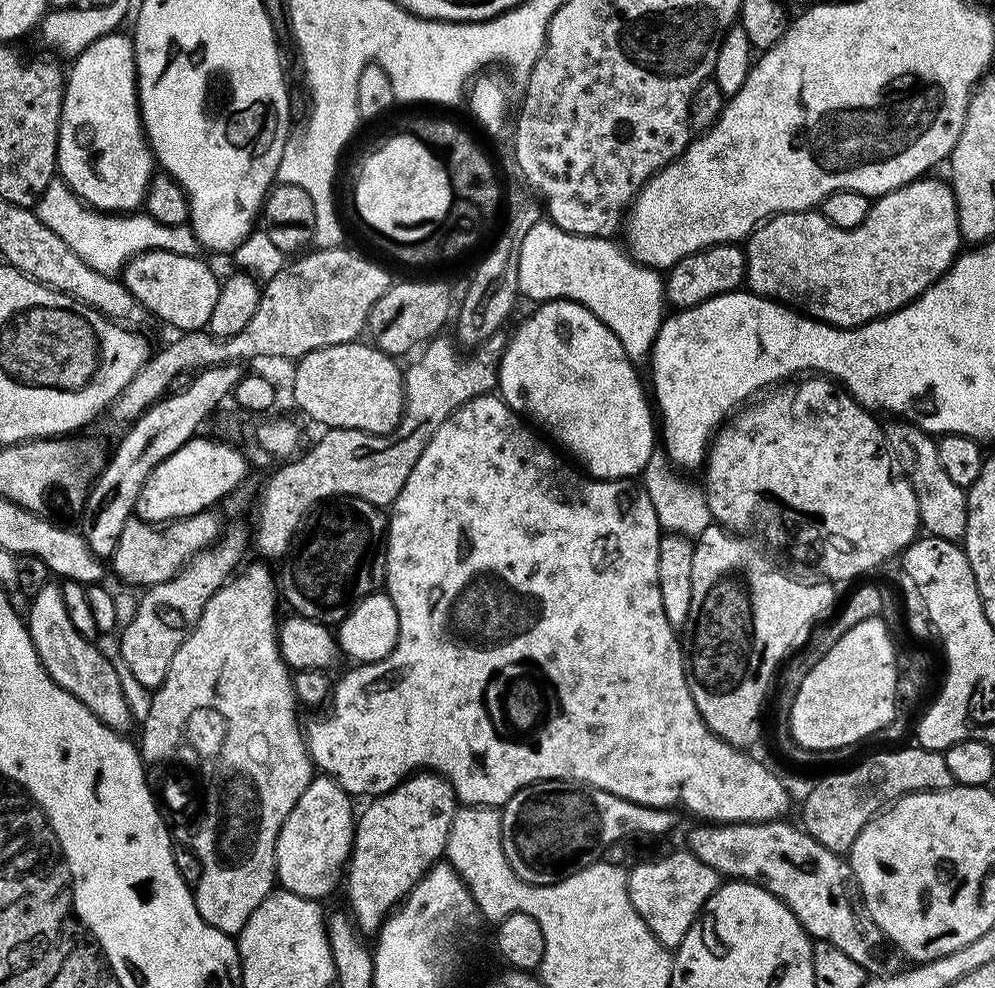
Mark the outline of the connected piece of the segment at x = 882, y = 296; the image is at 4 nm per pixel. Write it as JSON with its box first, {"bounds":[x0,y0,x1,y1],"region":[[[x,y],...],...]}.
{"bounds":[744,178,962,328],"region":[[[932,178],[912,180],[908,184],[903,184],[901,188],[895,188],[892,192],[887,192],[885,196],[875,197],[875,199],[871,201],[866,218],[858,226],[854,226],[853,228],[840,228],[836,224],[830,223],[830,221],[828,221],[823,214],[816,210],[809,210],[807,212],[780,212],[776,216],[768,217],[768,219],[765,220],[764,223],[761,224],[751,236],[747,237],[746,240],[746,251],[744,253],[744,257],[746,258],[746,274],[744,275],[744,279],[746,281],[747,291],[754,293],[755,296],[765,296],[767,300],[775,300],[805,316],[811,316],[814,320],[821,320],[824,324],[832,324],[836,328],[857,328],[860,324],[868,324],[872,320],[880,320],[884,316],[888,316],[890,313],[896,312],[899,308],[905,308],[911,300],[917,300],[930,285],[934,282],[938,282],[938,278],[945,276],[954,261],[956,261],[957,256],[959,256],[962,251],[960,227],[958,226],[958,206],[956,205],[956,199],[952,193],[952,185],[951,183],[945,181],[943,184],[940,180],[928,179]]]}

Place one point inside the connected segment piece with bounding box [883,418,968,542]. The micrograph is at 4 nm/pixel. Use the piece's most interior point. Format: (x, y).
(943, 505)

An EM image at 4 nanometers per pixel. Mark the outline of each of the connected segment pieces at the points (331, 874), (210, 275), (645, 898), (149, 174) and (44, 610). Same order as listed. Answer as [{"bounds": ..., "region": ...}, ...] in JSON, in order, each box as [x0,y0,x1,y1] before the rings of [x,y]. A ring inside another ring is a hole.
[{"bounds":[276,774,357,901],"region":[[[323,774],[313,775],[312,781],[306,786],[302,798],[286,814],[286,822],[282,822],[282,830],[278,834],[276,843],[276,879],[279,887],[285,892],[293,892],[302,898],[323,901],[324,896],[332,892],[336,883],[341,883],[342,873],[345,871],[348,858],[352,854],[352,836],[356,833],[357,817],[352,816],[353,797],[349,796],[338,782]]]},{"bounds":[122,249,221,333],"region":[[[151,249],[148,252],[138,253],[122,269],[122,279],[126,290],[138,298],[138,302],[153,317],[156,316],[164,324],[177,328],[177,333],[199,332],[207,329],[210,322],[210,314],[214,314],[214,305],[218,302],[220,293],[221,277],[216,277],[216,272],[200,260],[199,255],[187,256],[186,254],[171,253],[170,250]]]},{"bounds":[628,850,721,950],"region":[[[673,850],[669,856],[640,862],[636,869],[633,867],[628,874],[628,893],[634,910],[638,910],[654,938],[658,938],[665,948],[675,950],[721,883],[720,872],[706,866],[706,862],[699,860],[694,853]]]},{"bounds":[56,30,154,213],"region":[[[117,30],[98,38],[86,50],[82,50],[71,61],[72,69],[69,67],[64,82],[64,101],[62,102],[62,118],[60,119],[60,137],[58,138],[58,154],[56,155],[56,166],[59,179],[67,184],[68,188],[80,200],[91,209],[97,209],[103,213],[135,213],[144,203],[144,195],[148,192],[148,186],[152,183],[154,175],[154,157],[148,146],[148,137],[144,135],[144,123],[140,121],[140,95],[136,92],[136,46],[131,35],[123,36],[123,31]]]},{"bounds":[26,582,134,733],"region":[[[49,582],[46,586],[42,586],[42,590],[38,590],[38,594],[31,597],[29,604],[32,605],[29,606],[28,612],[26,611],[28,633],[46,674],[50,674],[50,678],[58,686],[62,686],[62,690],[74,694],[74,698],[78,698],[78,702],[82,702],[82,706],[86,706],[86,710],[90,710],[90,714],[98,718],[98,722],[102,722],[115,732],[127,733],[129,731],[127,728],[133,727],[134,721],[130,708],[126,706],[126,694],[122,694],[122,682],[118,682],[118,674],[114,670],[111,659],[107,655],[104,657],[95,648],[97,645],[93,641],[78,634],[78,630],[74,630],[74,622],[70,622],[70,614],[66,614],[66,602],[62,602],[60,584]]]}]

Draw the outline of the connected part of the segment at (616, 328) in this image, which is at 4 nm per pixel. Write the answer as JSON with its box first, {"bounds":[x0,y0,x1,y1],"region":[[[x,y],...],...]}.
{"bounds":[518,218,666,362],"region":[[[545,218],[538,221],[534,226],[530,226],[526,238],[522,238],[522,250],[518,254],[518,286],[520,287],[520,296],[536,300],[532,302],[543,302],[546,300],[569,300],[570,302],[578,302],[582,306],[589,308],[598,319],[616,335],[618,342],[622,342],[622,350],[626,350],[626,354],[633,362],[647,361],[652,354],[652,347],[656,341],[656,335],[660,329],[660,323],[663,322],[666,315],[666,297],[664,295],[664,280],[661,273],[655,268],[648,268],[645,264],[640,264],[629,254],[623,247],[616,245],[615,239],[606,236],[579,236],[578,234],[570,234],[566,230],[562,230],[558,226],[554,226],[552,221]]]}

